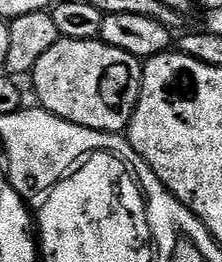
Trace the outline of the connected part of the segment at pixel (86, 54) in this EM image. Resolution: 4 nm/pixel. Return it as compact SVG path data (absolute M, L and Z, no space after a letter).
M98 38L64 40L56 44L37 62L29 74L35 83L38 107L52 112L65 122L85 126L89 130L123 134L131 123L131 115L141 94L143 64L139 57L117 50Z

